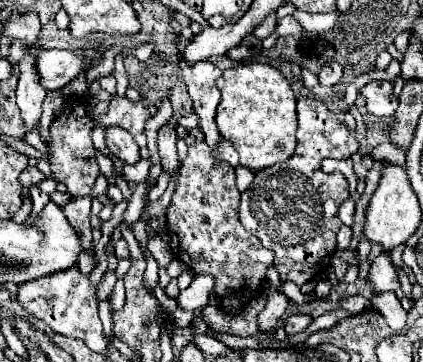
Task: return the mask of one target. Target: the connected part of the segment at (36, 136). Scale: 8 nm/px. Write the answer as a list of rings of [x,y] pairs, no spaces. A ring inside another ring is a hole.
[[[39,125],[33,130],[29,130],[24,137],[25,142],[39,150],[43,156],[49,153],[47,145],[44,145],[40,139]]]

